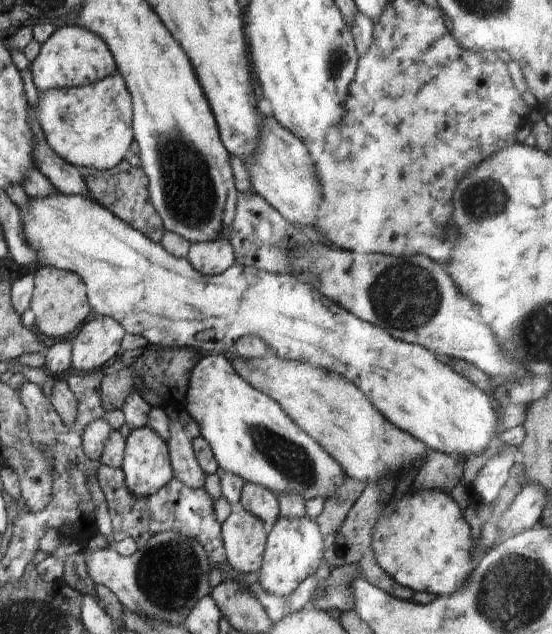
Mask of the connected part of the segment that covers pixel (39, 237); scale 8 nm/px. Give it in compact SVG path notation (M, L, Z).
M55 190L54 193L44 197L29 197L26 205L19 207L18 211L22 220L22 229L26 241L34 250L36 262L41 266L52 266L67 272L74 272L81 277L86 286L86 295L90 308L99 314L116 320L124 328L125 333L131 333L133 336L145 337L149 345L161 348L187 347L195 348L195 350L205 350L212 354L218 353L223 355L236 340L239 340L243 335L253 335L261 337L268 348L280 359L290 361L304 362L313 366L321 367L331 372L336 372L346 381L352 382L360 388L365 396L371 401L380 413L391 424L400 428L403 432L408 432L413 438L420 440L431 451L439 451L449 453L450 455L461 455L467 458L469 455L481 452L497 435L497 419L500 409L495 406L492 396L485 394L481 389L473 386L464 376L457 374L447 363L445 359L434 355L430 350L423 348L421 345L406 343L405 341L393 338L385 329L379 328L374 324L363 319L353 316L347 309L343 309L341 305L333 302L329 297L322 295L315 287L298 281L295 275L291 273L272 273L266 270L259 270L248 264L242 265L237 262L233 263L226 271L215 276L209 276L197 272L196 268L186 258L177 258L171 256L162 246L161 243L153 242L149 237L146 237L142 232L130 227L124 220L115 216L108 208L101 206L97 201L93 201L89 197L83 195L66 195Z

